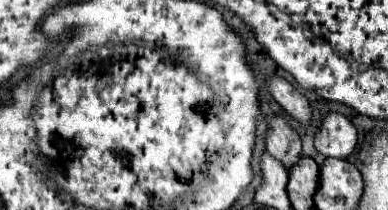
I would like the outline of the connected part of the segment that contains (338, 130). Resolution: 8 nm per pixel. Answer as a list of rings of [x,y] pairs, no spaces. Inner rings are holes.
[[[341,113],[323,115],[321,127],[315,133],[315,149],[325,157],[345,159],[357,143],[355,125]]]

